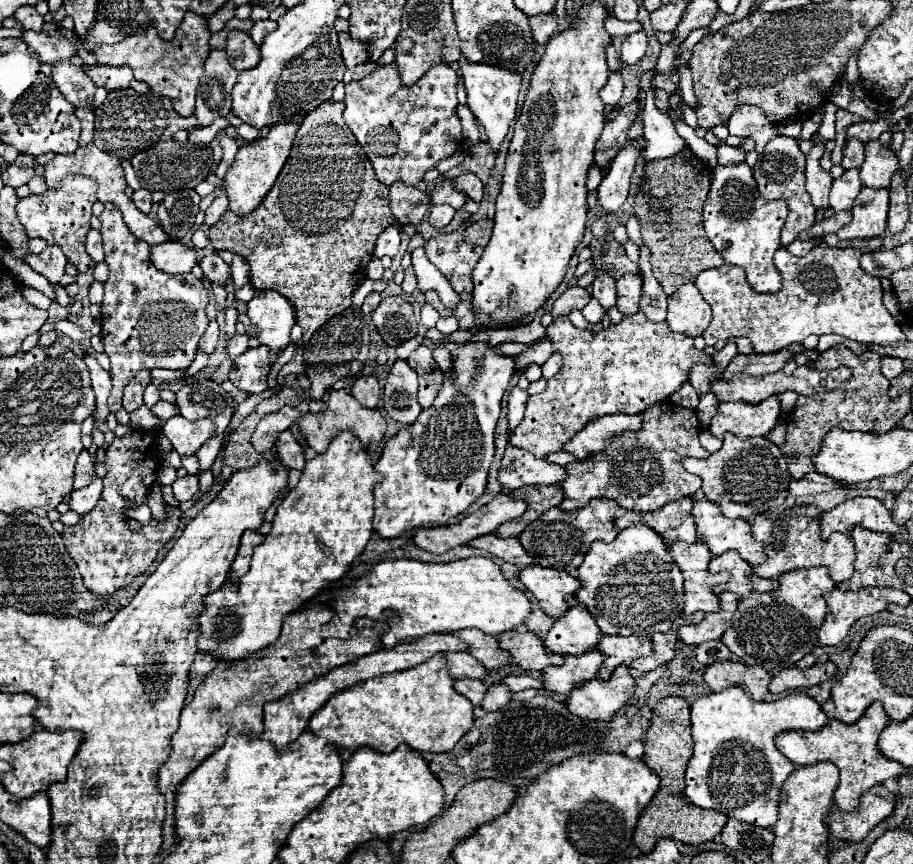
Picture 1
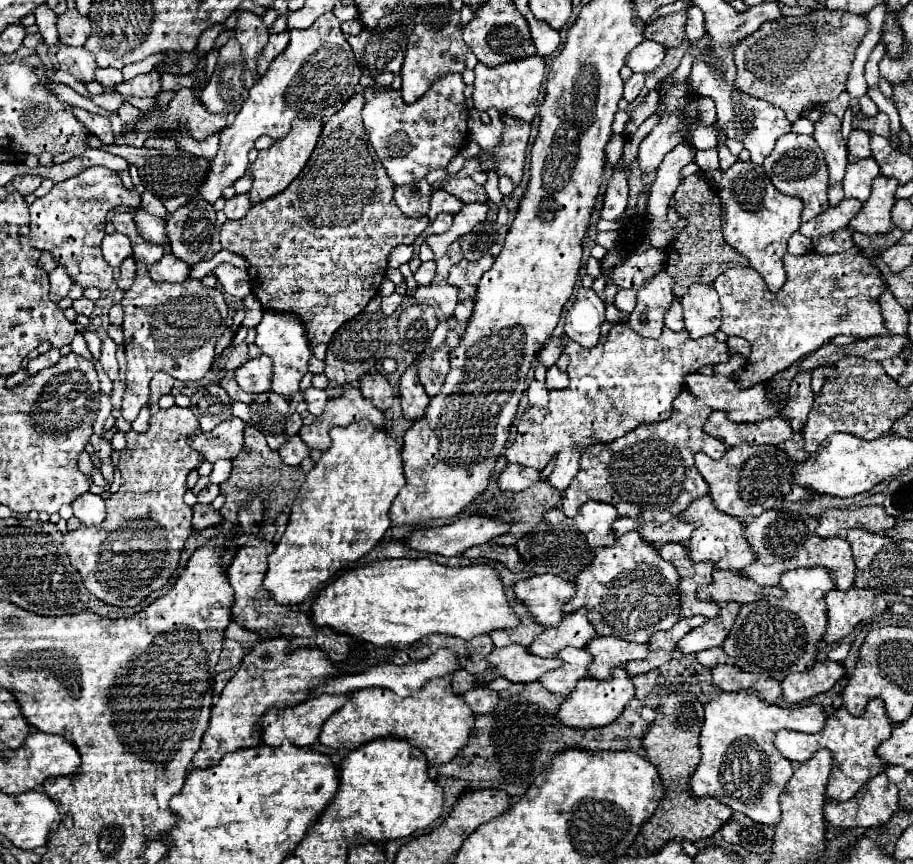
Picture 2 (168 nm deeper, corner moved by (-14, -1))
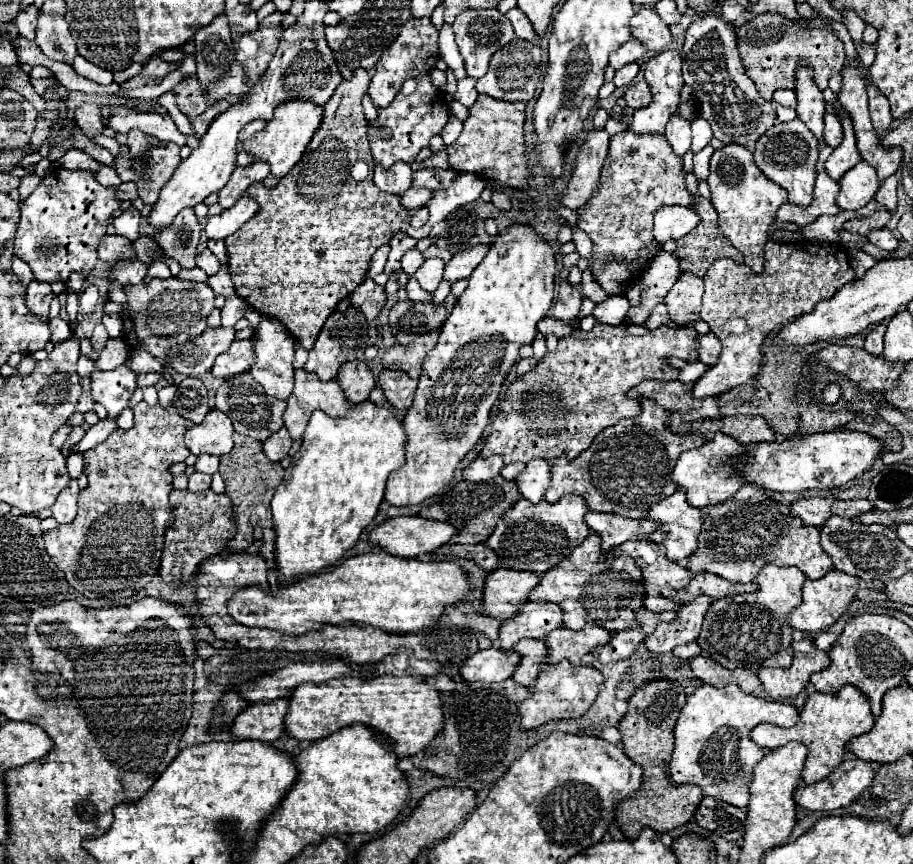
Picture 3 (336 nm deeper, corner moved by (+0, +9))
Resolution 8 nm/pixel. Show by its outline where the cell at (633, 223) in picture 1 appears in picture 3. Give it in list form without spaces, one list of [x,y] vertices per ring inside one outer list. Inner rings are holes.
[[[673,116],[673,120],[669,120],[669,124],[667,124],[665,138],[667,138],[669,146],[673,148],[673,152],[677,152],[677,156],[683,156],[691,148],[689,122],[683,120],[681,116]]]

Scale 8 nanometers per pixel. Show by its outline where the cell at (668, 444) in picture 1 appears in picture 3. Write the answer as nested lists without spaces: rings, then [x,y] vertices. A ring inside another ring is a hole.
[[[653,398],[641,400],[641,414],[619,420],[595,436],[591,446],[577,458],[569,460],[565,454],[553,462],[551,486],[545,500],[555,504],[565,494],[581,496],[595,512],[611,512],[627,518],[645,518],[651,506],[677,490],[671,474],[683,450],[705,444],[699,434],[673,434],[667,426],[669,410],[661,408]]]

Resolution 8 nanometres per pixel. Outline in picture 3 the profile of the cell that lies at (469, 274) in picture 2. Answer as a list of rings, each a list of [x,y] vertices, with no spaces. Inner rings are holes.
[[[479,246],[479,248],[469,250],[469,252],[459,252],[459,254],[455,254],[455,256],[445,264],[445,274],[443,274],[443,278],[445,278],[447,282],[451,282],[451,284],[457,282],[457,280],[461,280],[461,278],[469,278],[471,272],[473,272],[473,268],[485,258],[487,250],[489,250],[489,246]]]

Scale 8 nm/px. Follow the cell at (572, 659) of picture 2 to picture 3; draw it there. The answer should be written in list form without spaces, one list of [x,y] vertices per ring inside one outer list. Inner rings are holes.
[[[519,640],[517,648],[513,650],[521,654],[521,664],[517,666],[513,678],[523,686],[533,688],[539,674],[549,666],[545,662],[547,652],[549,652],[547,644],[543,640]]]

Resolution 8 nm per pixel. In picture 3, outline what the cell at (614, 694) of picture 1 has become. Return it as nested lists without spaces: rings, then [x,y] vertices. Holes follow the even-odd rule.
[[[561,660],[555,666],[549,666],[541,672],[537,684],[533,686],[531,698],[519,704],[521,710],[521,728],[537,728],[551,720],[561,718],[579,718],[583,716],[589,706],[595,702],[599,690],[603,686],[603,674],[593,666],[573,666],[569,660]]]

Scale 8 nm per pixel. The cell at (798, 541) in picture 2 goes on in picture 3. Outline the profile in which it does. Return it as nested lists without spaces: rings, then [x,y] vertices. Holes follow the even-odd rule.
[[[769,496],[727,500],[717,506],[701,510],[705,522],[701,528],[701,548],[689,558],[691,572],[711,572],[729,582],[753,582],[763,564],[773,562],[777,566],[797,566],[807,578],[817,580],[833,570],[833,562],[819,544],[819,528],[801,524],[791,514],[791,506],[775,502]]]

